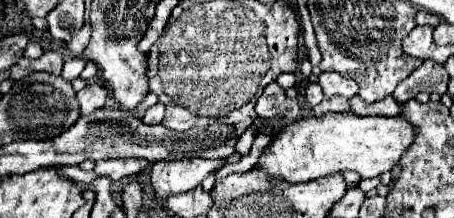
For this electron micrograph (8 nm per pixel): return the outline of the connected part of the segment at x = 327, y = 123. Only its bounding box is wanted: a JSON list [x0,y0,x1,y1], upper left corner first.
[254,113,412,183]

